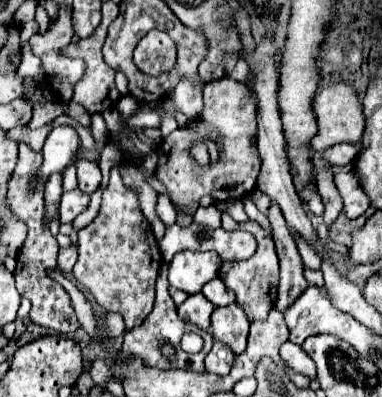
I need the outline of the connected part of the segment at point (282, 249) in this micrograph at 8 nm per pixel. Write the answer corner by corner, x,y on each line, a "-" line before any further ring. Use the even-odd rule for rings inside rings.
271,203
271,207
267,209
267,219
271,223
273,241
275,241
277,255
279,255
281,281
279,281
277,309
281,309
281,313
283,313
283,309
287,309
301,295
301,291
307,287
305,277
301,273
303,261
301,261
295,239
293,239
289,227
287,227
287,223
283,219
283,213
277,207
277,203

